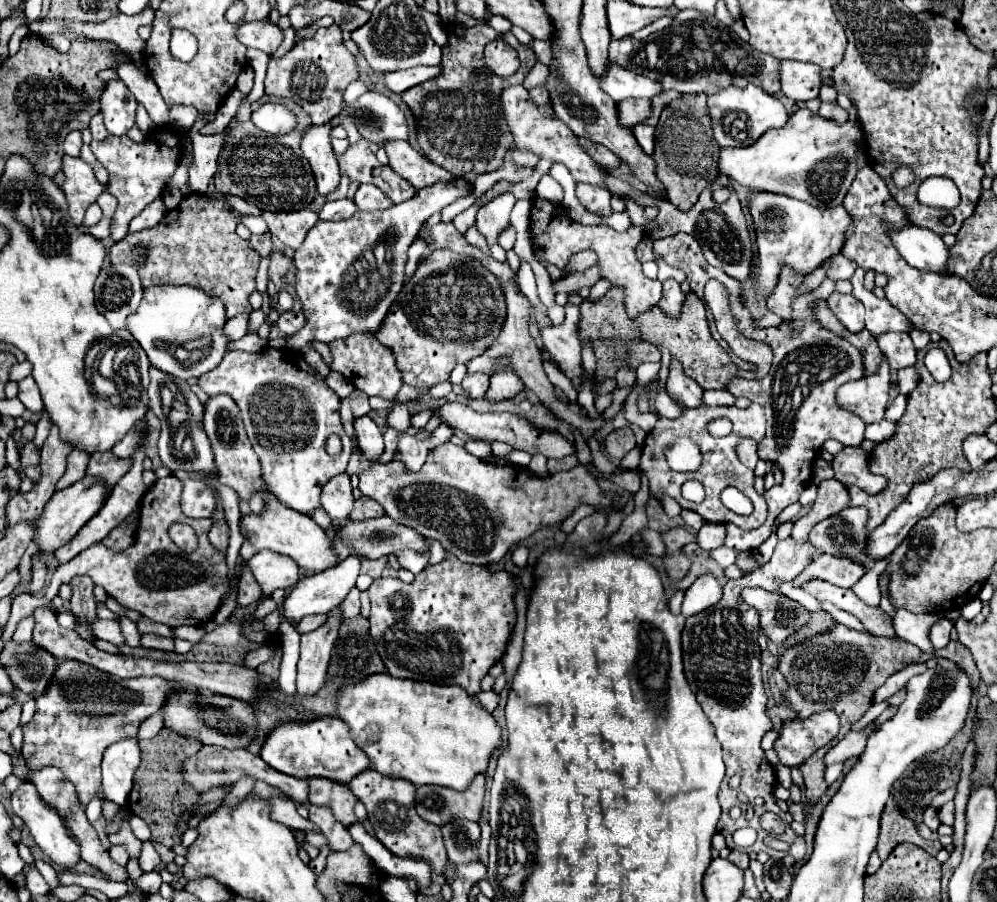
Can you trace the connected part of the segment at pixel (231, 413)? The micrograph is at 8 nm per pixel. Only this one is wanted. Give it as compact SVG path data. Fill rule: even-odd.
M216 394L208 398L204 406L204 430L212 442L216 466L220 470L220 482L234 488L244 500L250 500L254 490L264 490L264 484L260 482L260 462L252 450L252 444L248 442L240 410L228 394Z

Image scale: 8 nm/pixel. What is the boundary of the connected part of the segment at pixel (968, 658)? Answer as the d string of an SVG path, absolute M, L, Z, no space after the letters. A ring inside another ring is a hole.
M951 640L946 648L936 650L936 654L956 662L969 676L974 688L976 690L978 689L981 683L981 678L972 654L968 648L966 648L959 641Z

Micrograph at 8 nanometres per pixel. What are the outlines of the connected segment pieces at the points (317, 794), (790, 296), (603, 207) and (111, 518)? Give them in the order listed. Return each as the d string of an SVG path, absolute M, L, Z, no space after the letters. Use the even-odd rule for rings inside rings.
M308 778L310 794L308 802L316 806L330 806L334 810L334 816L344 826L350 826L352 822L358 822L354 816L354 806L358 798L352 794L348 784L330 780L330 778Z
M784 266L778 286L772 292L772 296L768 298L768 310L782 316L784 320L792 318L792 312L794 312L792 302L794 302L794 298L798 298L798 288L802 286L804 280L806 280L804 274L796 274L788 266Z
M576 184L576 198L580 204L598 216L610 216L612 206L610 206L610 192L600 186L592 184Z
M146 442L130 456L130 460L132 460L132 466L130 466L130 470L118 480L118 484L114 486L114 490L112 490L112 494L108 496L108 500L106 500L106 504L98 510L98 514L66 544L66 546L62 546L60 550L56 550L54 552L54 558L60 562L60 564L64 564L64 562L68 562L68 560L72 560L74 556L78 556L82 550L86 550L92 542L98 542L98 540L102 540L112 528L116 528L134 508L138 508L138 504L140 504L140 498L144 496L144 492L146 492L146 484L142 482L142 460L144 460L144 450L146 450Z

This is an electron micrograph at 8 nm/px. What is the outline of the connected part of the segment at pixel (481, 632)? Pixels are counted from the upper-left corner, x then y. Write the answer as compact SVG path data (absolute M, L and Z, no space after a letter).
M446 552L442 562L426 566L410 584L402 582L400 578L378 578L372 582L368 588L372 602L370 636L386 670L396 678L412 678L444 686L456 684L470 696L476 696L480 692L480 680L496 662L502 660L510 642L516 624L514 592L514 582L506 570L492 572L488 566L466 564L454 554Z

